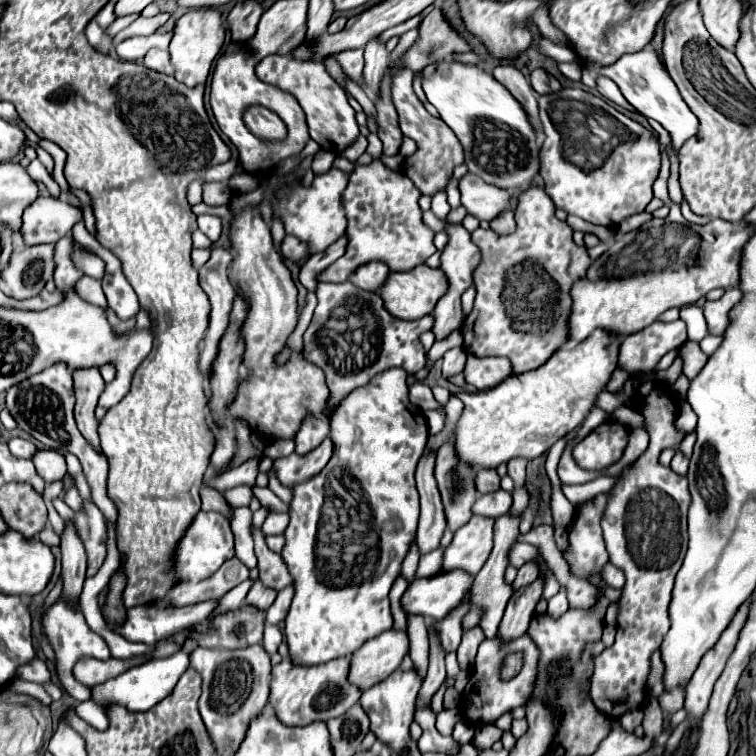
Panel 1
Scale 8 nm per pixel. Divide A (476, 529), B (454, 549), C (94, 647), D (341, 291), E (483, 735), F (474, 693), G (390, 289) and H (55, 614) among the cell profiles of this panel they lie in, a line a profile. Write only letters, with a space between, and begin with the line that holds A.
A B
C H
D
E
F
G

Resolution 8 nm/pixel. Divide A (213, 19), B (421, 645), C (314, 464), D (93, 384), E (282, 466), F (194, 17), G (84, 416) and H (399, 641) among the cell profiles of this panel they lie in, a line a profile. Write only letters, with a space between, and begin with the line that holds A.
A F
B
C E
D G
H

